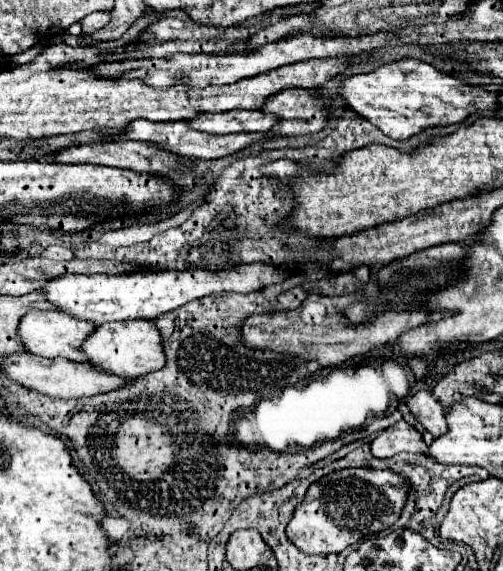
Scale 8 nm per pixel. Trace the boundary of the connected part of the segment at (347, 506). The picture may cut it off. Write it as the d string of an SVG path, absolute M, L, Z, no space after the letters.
M344 468L330 472L308 488L286 526L286 536L306 554L340 554L350 544L390 528L400 518L408 488L406 478L392 470Z

